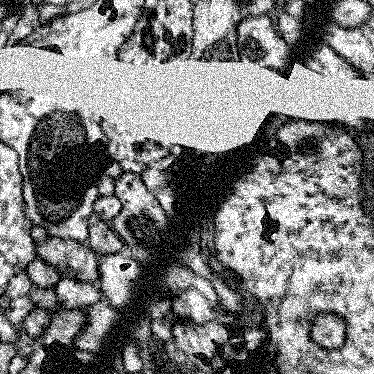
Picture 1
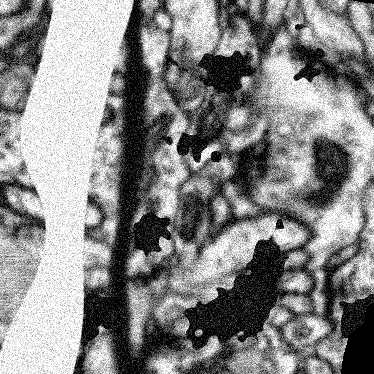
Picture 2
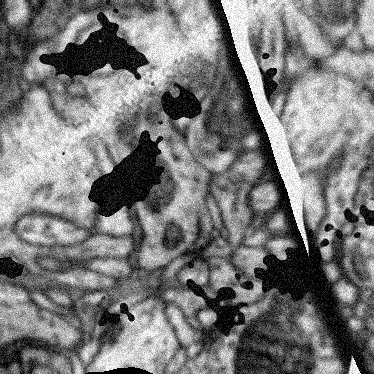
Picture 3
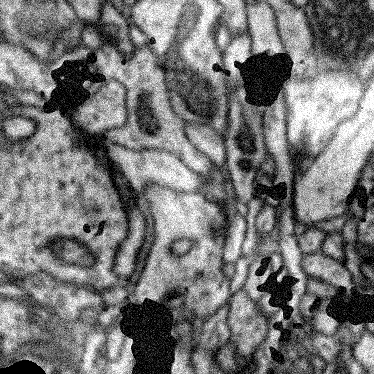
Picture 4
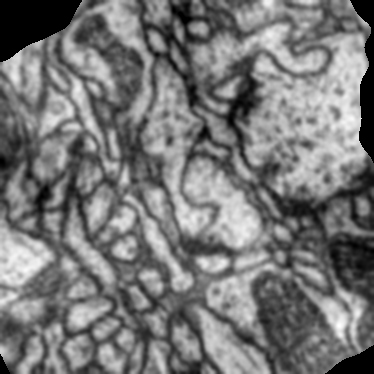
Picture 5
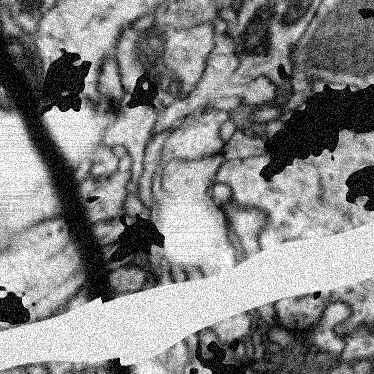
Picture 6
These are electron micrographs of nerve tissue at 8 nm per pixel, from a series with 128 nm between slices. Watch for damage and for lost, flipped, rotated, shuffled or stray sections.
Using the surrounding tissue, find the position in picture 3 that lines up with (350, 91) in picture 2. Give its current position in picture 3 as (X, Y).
(353, 52)

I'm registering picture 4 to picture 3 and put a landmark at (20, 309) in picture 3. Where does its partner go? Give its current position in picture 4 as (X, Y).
(34, 329)

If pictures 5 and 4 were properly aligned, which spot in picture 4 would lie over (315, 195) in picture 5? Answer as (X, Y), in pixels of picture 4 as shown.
(63, 275)

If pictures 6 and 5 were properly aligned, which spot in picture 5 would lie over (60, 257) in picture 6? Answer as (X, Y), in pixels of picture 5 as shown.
(40, 304)

